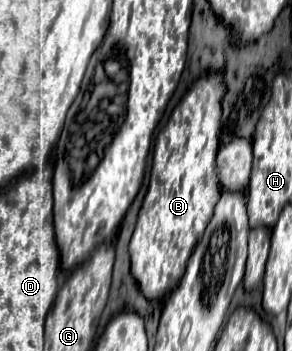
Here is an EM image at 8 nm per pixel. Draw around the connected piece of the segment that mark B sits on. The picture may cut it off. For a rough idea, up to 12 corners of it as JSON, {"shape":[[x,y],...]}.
{"shape":[[200,77],[154,145],[130,241],[146,299],[178,287],[222,193],[224,81]]}

